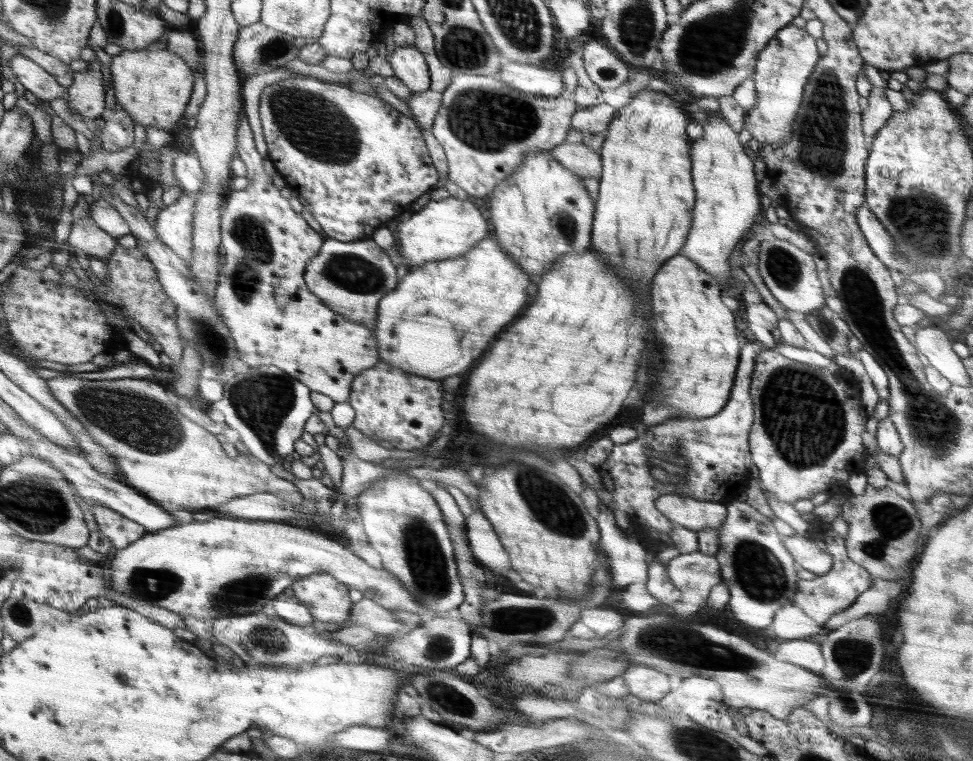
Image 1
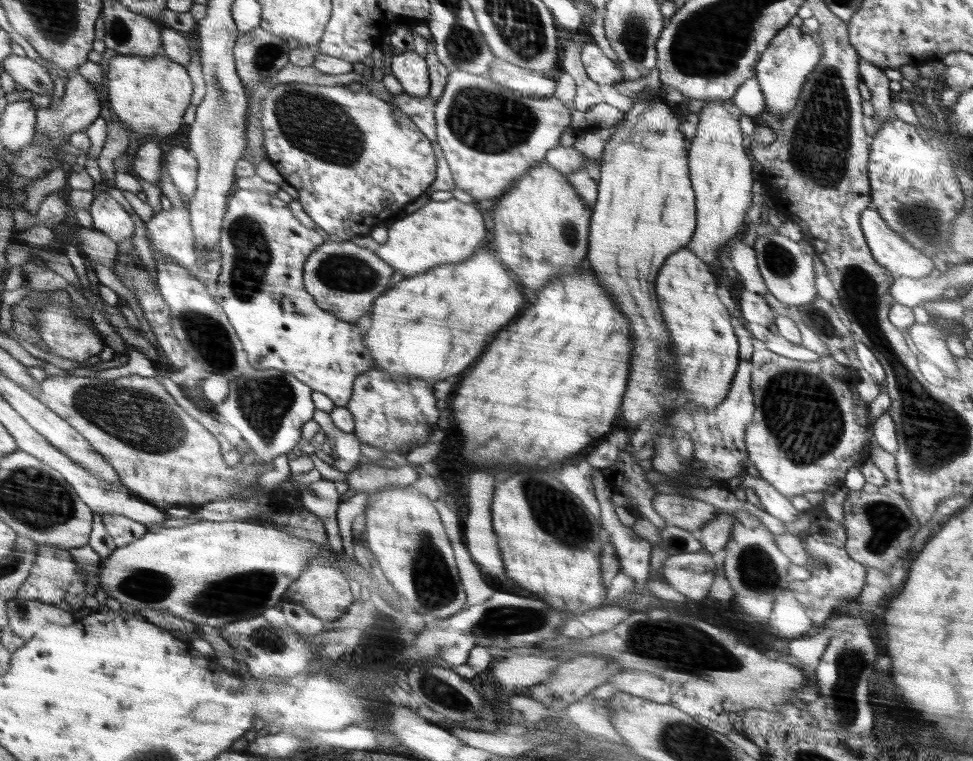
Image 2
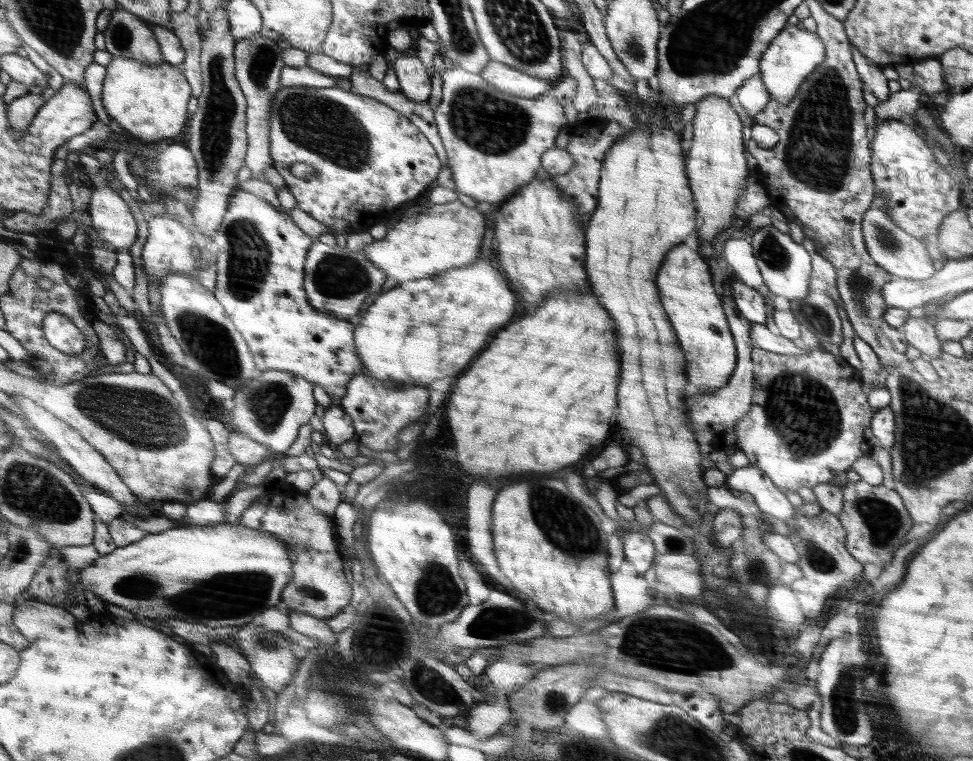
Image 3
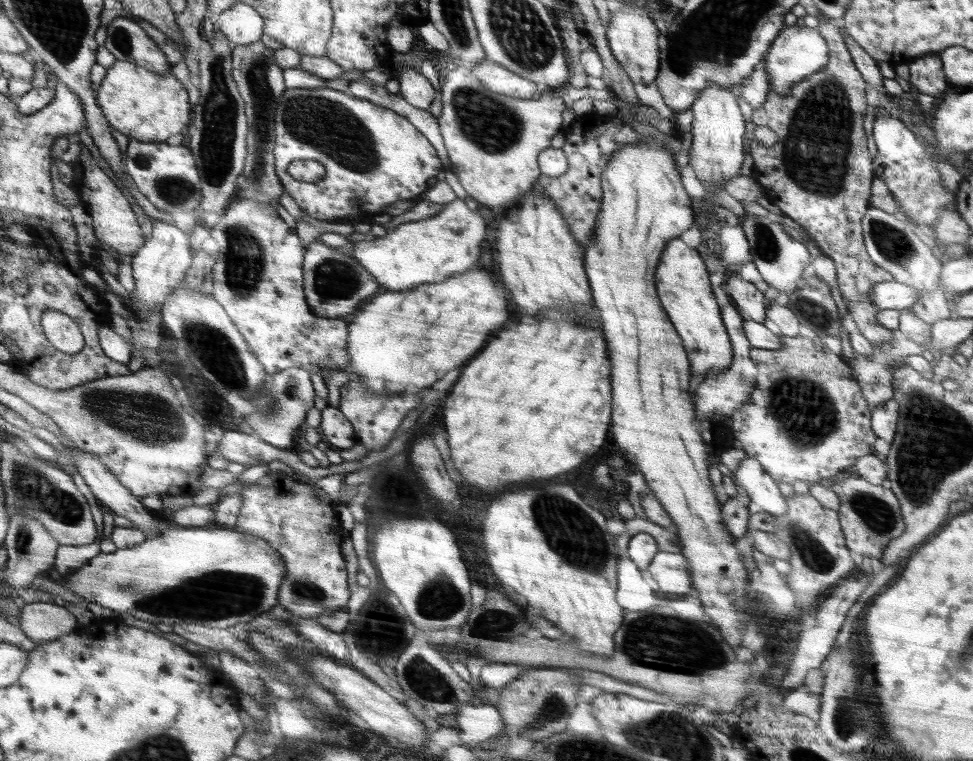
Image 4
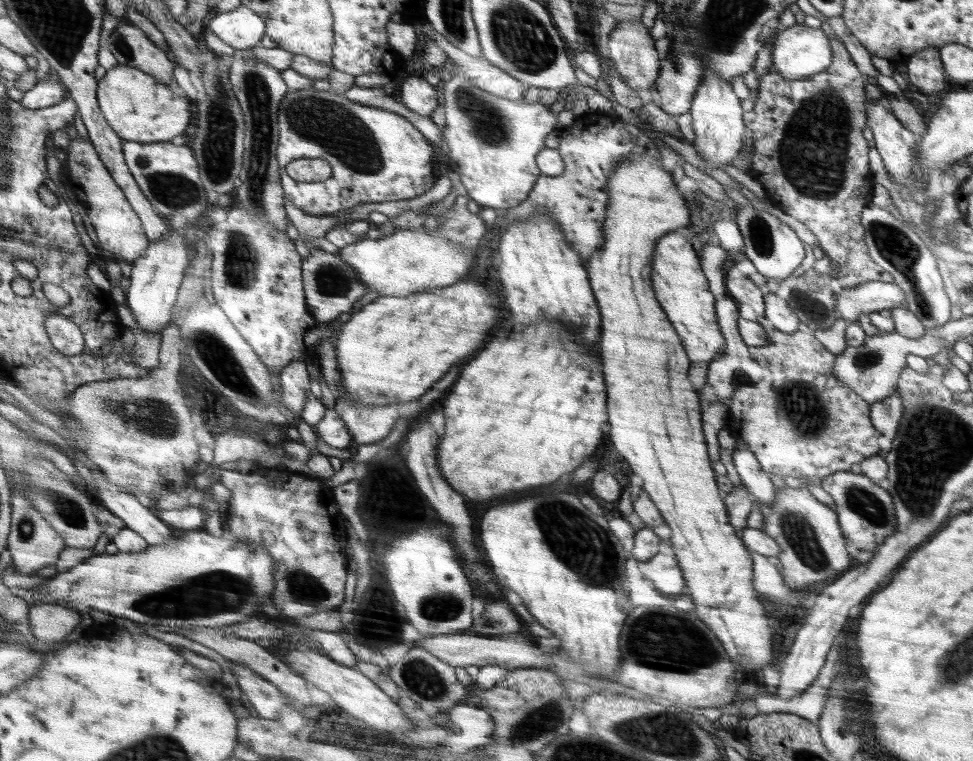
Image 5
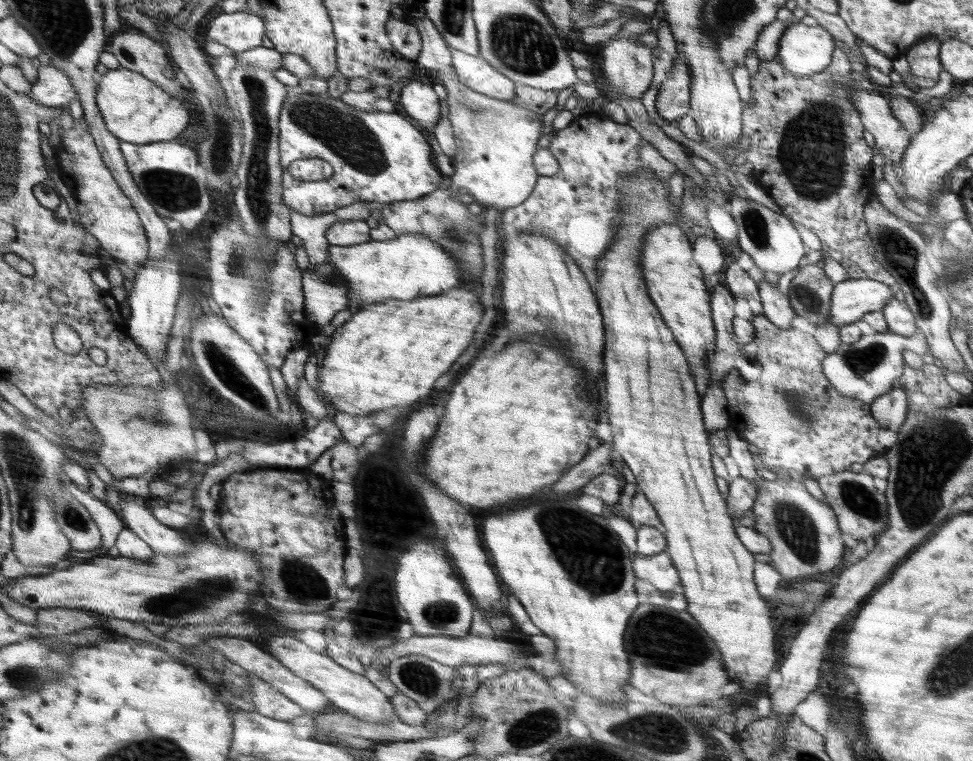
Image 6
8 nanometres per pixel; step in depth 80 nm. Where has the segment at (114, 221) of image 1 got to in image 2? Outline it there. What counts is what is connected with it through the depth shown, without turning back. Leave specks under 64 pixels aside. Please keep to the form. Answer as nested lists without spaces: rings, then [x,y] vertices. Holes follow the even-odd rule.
[[[102,189],[102,192],[95,196],[89,211],[94,229],[106,234],[114,243],[124,243],[132,238],[132,218],[106,190]]]

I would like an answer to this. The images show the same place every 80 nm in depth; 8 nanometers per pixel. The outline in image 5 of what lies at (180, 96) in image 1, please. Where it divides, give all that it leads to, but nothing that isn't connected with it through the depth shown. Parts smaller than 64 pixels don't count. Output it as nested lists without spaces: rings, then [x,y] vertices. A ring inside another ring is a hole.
[[[117,65],[107,69],[99,80],[100,111],[104,119],[123,141],[172,142],[172,138],[182,134],[190,124],[190,102],[176,96],[162,81],[157,81],[150,73],[131,65]]]

